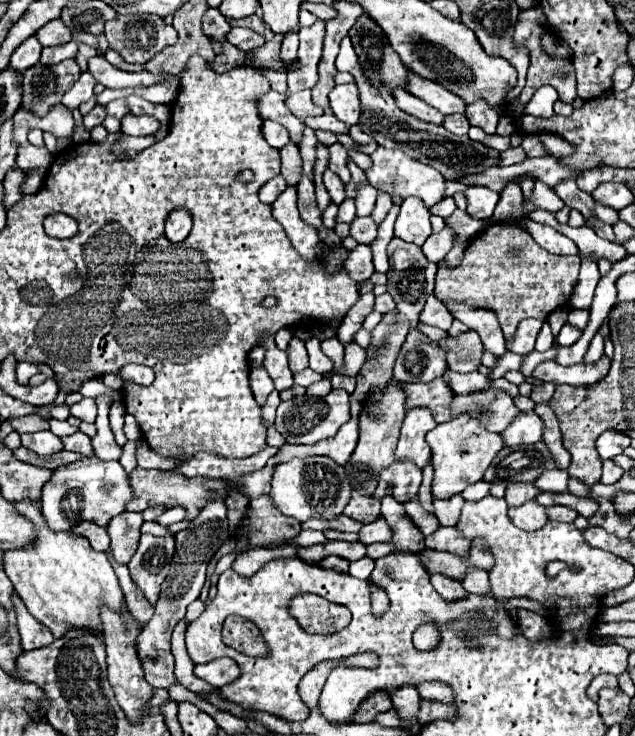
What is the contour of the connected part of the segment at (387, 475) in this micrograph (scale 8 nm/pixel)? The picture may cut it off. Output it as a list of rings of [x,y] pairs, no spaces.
[[[394,461],[380,473],[380,481],[374,497],[382,499],[384,495],[392,495],[400,503],[408,503],[416,497],[422,481],[422,471],[410,461]]]

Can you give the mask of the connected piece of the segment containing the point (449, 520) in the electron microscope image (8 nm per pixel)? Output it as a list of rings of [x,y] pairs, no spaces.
[[[454,495],[446,501],[438,501],[434,499],[434,509],[436,509],[436,517],[442,525],[456,525],[460,519],[460,511],[464,507],[464,499],[462,495]]]

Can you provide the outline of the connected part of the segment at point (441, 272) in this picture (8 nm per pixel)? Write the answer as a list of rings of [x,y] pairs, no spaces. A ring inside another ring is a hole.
[[[494,223],[470,241],[460,267],[438,267],[434,293],[444,303],[454,299],[496,311],[504,337],[512,339],[522,319],[534,317],[546,321],[558,305],[564,305],[570,299],[578,281],[578,269],[578,255],[552,255],[542,249],[524,227],[518,227],[516,223]]]

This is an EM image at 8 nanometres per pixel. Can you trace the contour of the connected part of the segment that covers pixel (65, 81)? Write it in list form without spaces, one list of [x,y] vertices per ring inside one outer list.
[[[66,59],[56,65],[36,63],[28,71],[24,71],[22,105],[32,105],[36,113],[44,113],[50,105],[60,103],[62,95],[74,85],[78,77],[80,67],[74,59]]]

